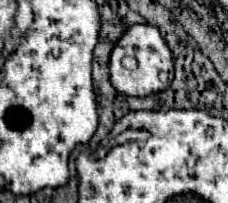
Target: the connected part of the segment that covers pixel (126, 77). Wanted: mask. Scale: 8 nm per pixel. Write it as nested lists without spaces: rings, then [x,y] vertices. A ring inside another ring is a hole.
[[[135,25],[131,27],[131,31],[123,33],[123,39],[119,39],[119,43],[115,45],[115,51],[111,51],[111,83],[113,87],[121,93],[121,95],[129,95],[129,97],[147,97],[153,93],[161,93],[165,91],[171,81],[173,81],[173,53],[167,47],[163,35],[159,33],[157,27],[153,25]],[[133,55],[137,59],[137,69],[125,69],[121,65],[121,59]]]

